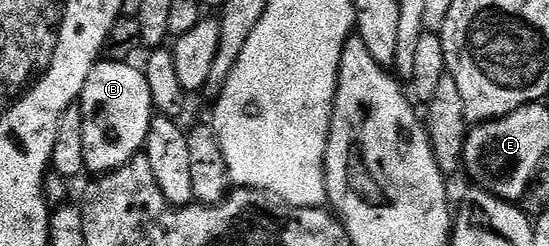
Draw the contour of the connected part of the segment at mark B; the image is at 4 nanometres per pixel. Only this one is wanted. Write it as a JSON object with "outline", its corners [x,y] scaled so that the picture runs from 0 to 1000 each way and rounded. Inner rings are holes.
{"outline":[[[184,244],[164,293],[164,309],[153,346],[153,370],[146,378],[142,427],[149,455],[153,516],[149,520],[149,569],[157,585],[155,695],[162,711],[180,715],[197,707],[204,691],[222,683],[246,626],[262,610],[262,573],[270,549],[270,524],[281,476],[277,411],[273,407],[273,341],[266,341],[266,309],[253,264],[231,252],[199,252]]]}

